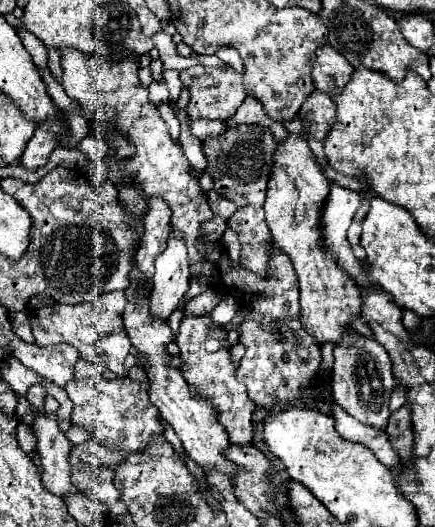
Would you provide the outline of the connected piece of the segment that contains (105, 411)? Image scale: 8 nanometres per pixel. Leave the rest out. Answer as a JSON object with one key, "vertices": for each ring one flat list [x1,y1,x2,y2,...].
{"vertices":[[92,376,86,380,70,380,64,390,74,406,74,426,86,428,108,448,138,452,144,444,148,444,148,440,152,440,154,434,162,434,160,414,148,400,148,382,134,382,130,378,106,380,104,376]]}

